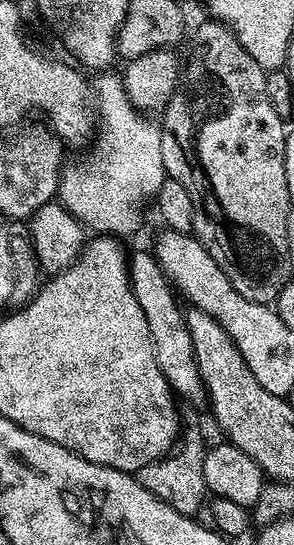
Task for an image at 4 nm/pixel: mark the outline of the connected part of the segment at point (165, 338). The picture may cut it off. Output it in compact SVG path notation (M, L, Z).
M149 249L131 253L128 258L130 283L136 301L144 312L144 320L148 320L148 332L152 336L152 348L156 356L156 364L160 364L160 372L164 372L166 382L190 406L205 407L208 402L206 385L198 371L196 356L192 348L192 336L186 327L186 316L183 307L178 307L179 299L169 280L164 276L158 261Z

